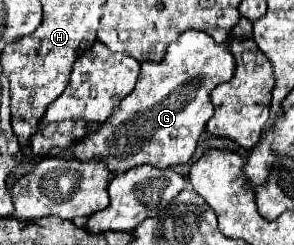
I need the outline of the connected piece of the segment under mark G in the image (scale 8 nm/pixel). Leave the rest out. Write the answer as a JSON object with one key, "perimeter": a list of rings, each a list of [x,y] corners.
{"perimeter":[[[187,30],[177,42],[169,44],[161,62],[141,62],[135,90],[123,98],[119,108],[95,132],[75,142],[69,150],[51,150],[47,156],[81,162],[95,158],[101,160],[111,174],[127,172],[141,164],[155,168],[185,164],[191,160],[197,140],[213,116],[211,90],[231,80],[233,70],[235,60],[225,44],[217,46],[207,34]]]}

